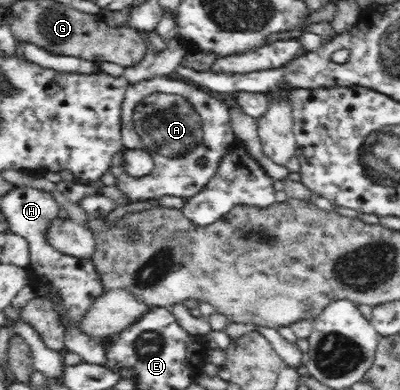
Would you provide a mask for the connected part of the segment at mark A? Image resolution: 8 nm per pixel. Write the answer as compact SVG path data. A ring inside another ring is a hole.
M169 76L152 77L148 81L130 84L126 89L121 107L121 134L124 148L116 154L112 161L112 175L116 177L115 186L120 189L126 199L130 199L131 203L167 196L185 199L194 197L210 181L219 159L226 154L225 146L234 137L228 108L225 102L212 97L200 87L187 84L183 80L169 78ZM125 148L142 148L147 151L154 162L152 173L139 178L128 175L123 158ZM200 159L205 161L203 166L198 164Z

